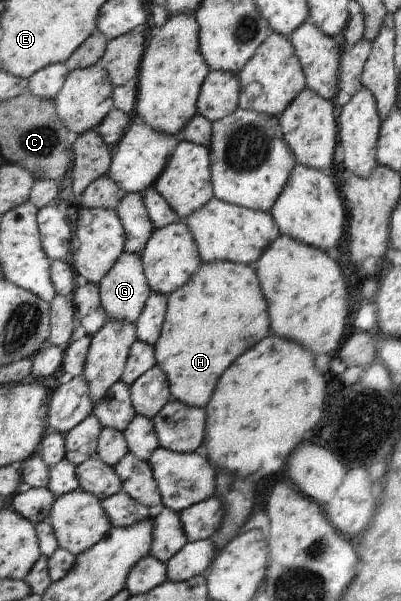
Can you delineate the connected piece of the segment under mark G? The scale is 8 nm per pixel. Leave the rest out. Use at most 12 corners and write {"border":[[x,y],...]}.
{"border":[[141,253],[100,280],[109,318],[135,325],[153,291]]}

